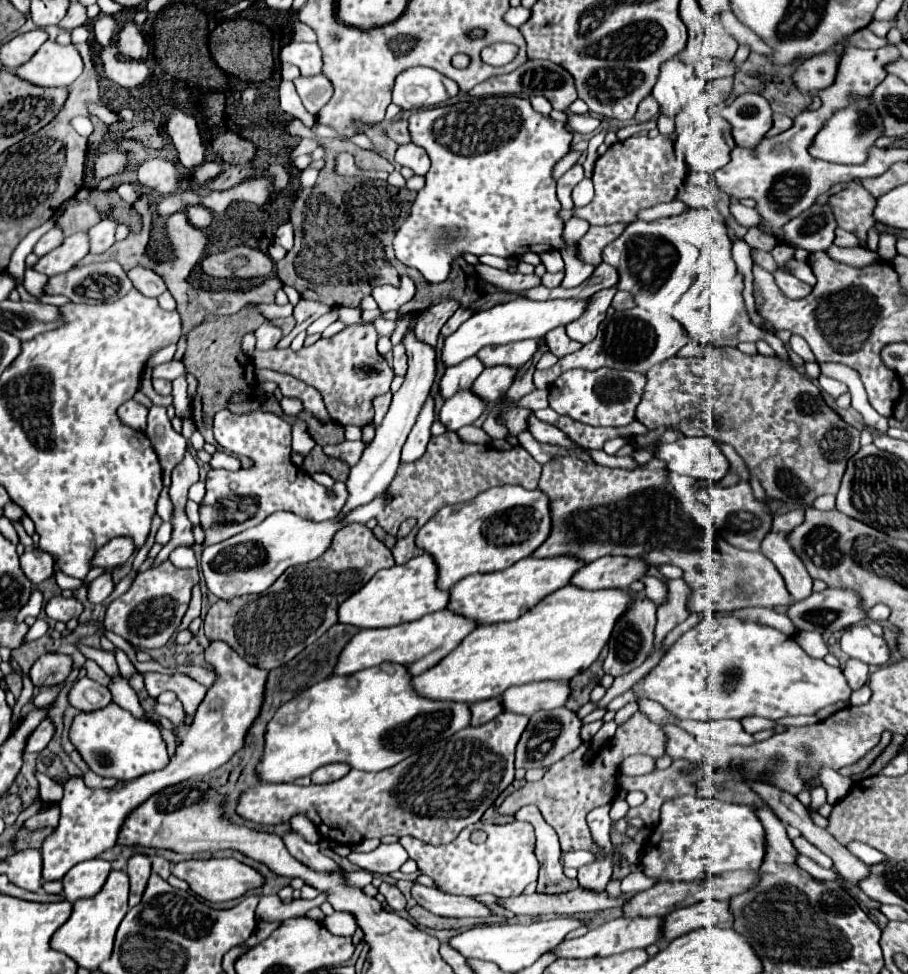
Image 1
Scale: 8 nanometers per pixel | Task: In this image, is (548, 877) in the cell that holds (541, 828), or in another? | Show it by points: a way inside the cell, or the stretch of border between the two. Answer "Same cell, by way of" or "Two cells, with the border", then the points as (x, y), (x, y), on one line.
Same cell, by way of (550, 853)

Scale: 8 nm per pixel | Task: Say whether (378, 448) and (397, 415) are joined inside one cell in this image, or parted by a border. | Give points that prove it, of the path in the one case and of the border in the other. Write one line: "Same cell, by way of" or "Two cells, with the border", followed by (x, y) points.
Same cell, by way of (391, 432)

